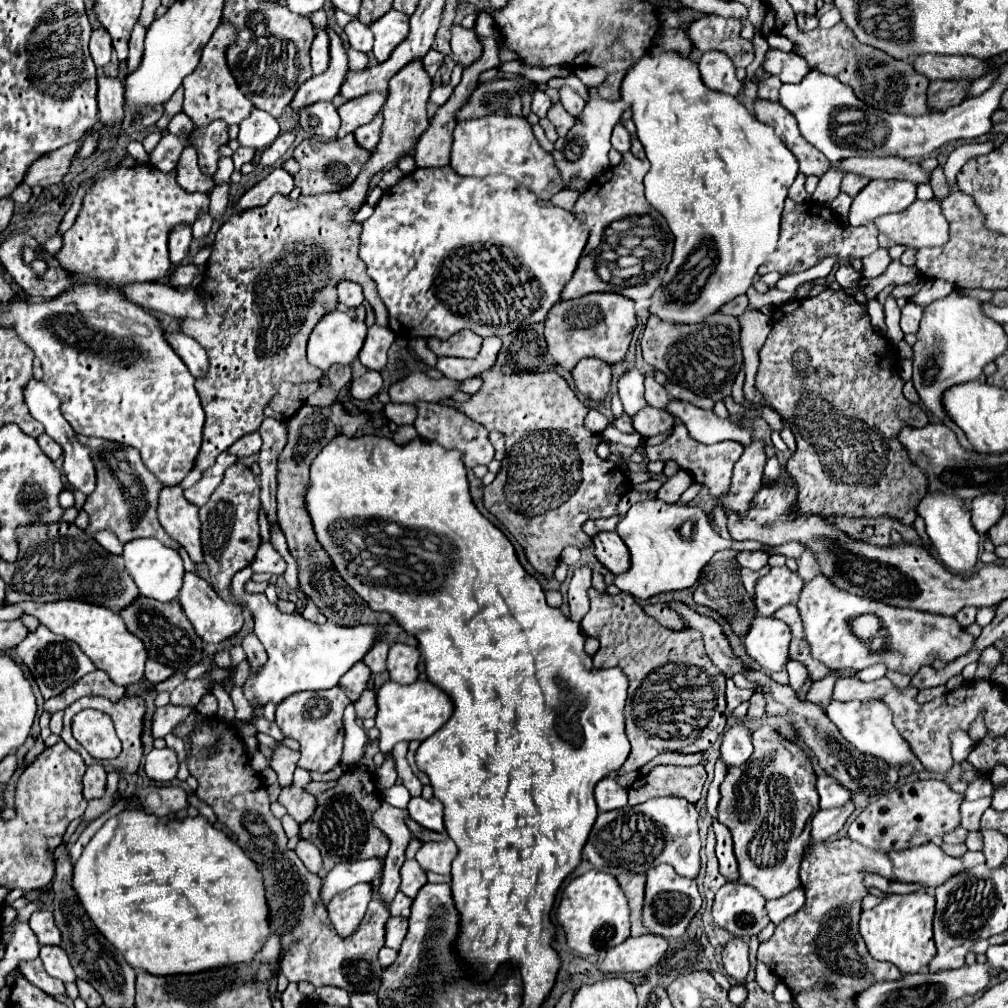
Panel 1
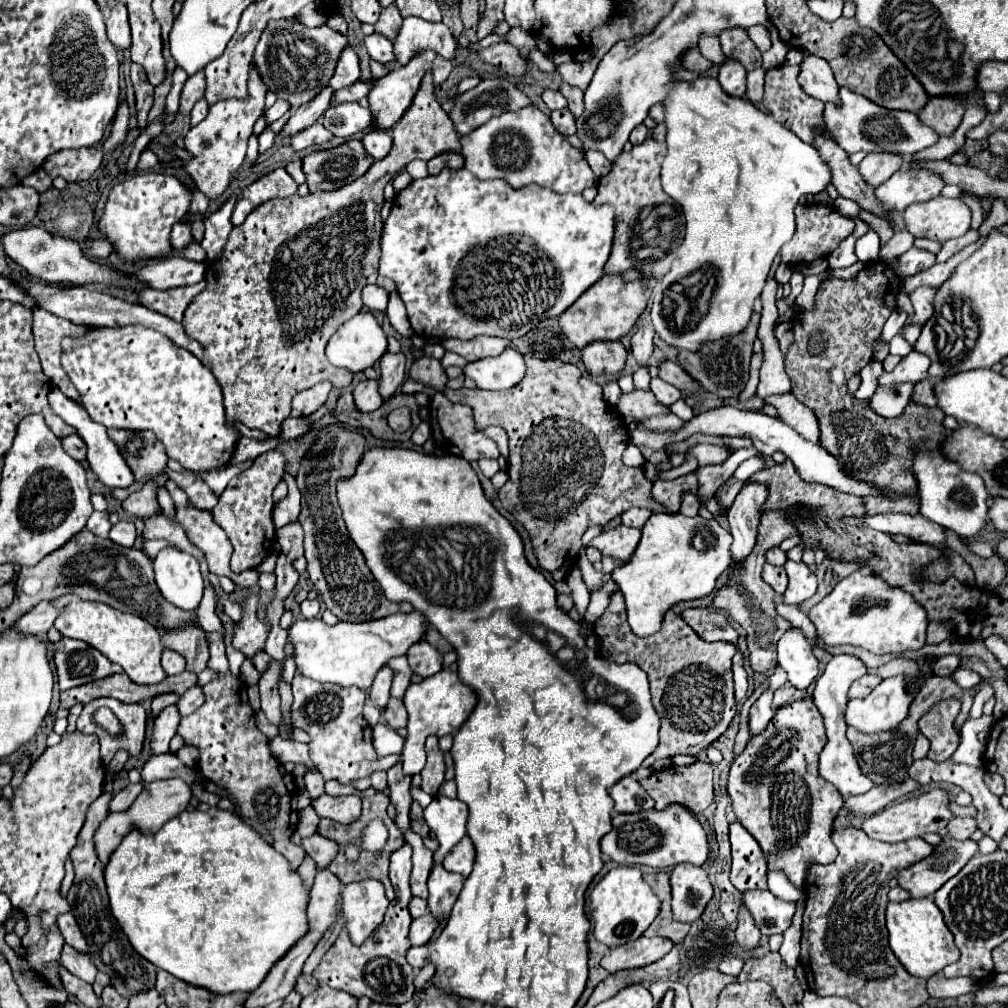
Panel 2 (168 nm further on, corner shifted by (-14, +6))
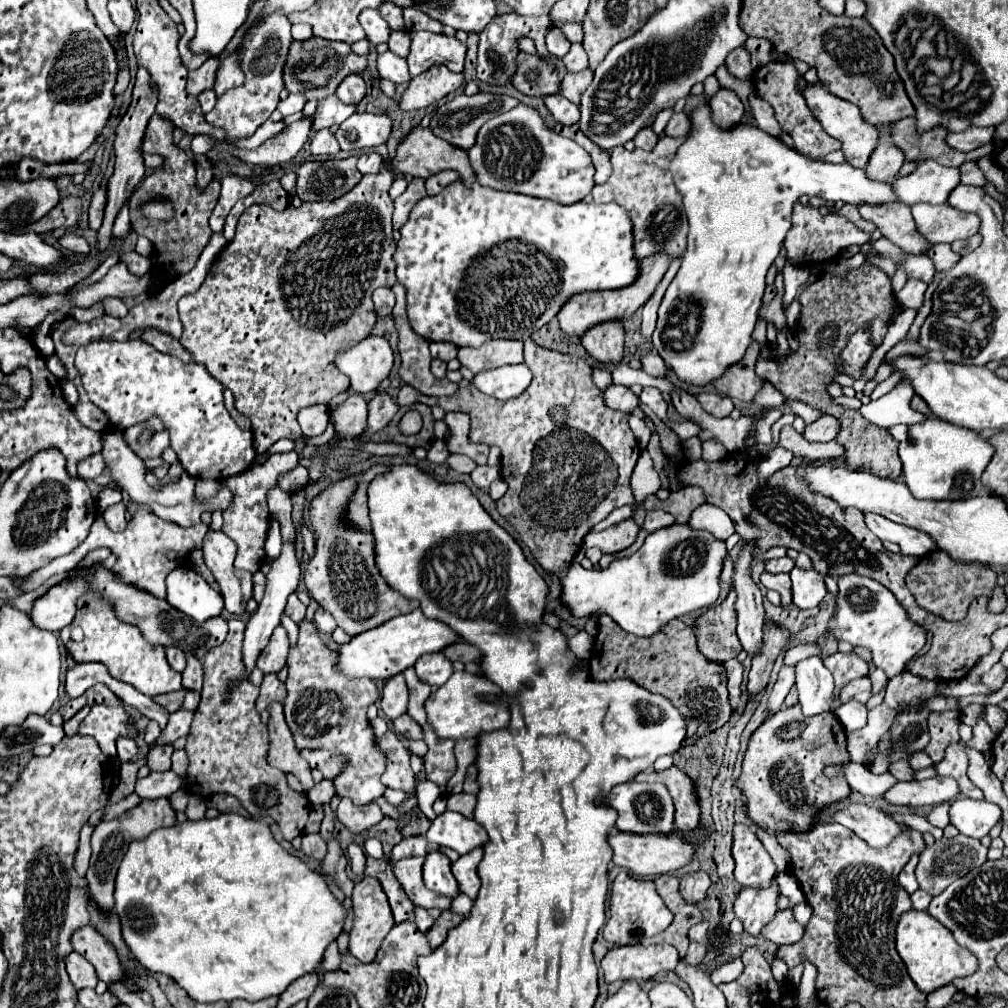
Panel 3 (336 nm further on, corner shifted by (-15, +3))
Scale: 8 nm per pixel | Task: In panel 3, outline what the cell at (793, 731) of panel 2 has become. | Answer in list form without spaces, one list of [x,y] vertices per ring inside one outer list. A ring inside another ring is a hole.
[[[793,705],[771,715],[751,735],[741,775],[735,781],[735,787],[745,797],[749,819],[763,831],[773,833],[811,831],[823,809],[845,801],[851,793],[845,781],[831,781],[823,777],[823,765],[849,759],[845,745],[845,731],[833,713],[807,717],[801,713],[799,705]]]

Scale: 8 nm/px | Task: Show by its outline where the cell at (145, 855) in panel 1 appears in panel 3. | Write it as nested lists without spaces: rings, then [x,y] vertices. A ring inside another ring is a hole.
[[[223,813],[215,819],[199,819],[199,821],[185,821],[177,823],[173,827],[163,827],[151,833],[147,839],[133,841],[121,861],[121,867],[117,871],[115,879],[115,909],[121,919],[121,931],[127,947],[131,949],[133,957],[151,973],[163,973],[175,979],[191,999],[199,1003],[215,1003],[215,1001],[233,1001],[233,999],[245,999],[245,1001],[259,1001],[271,995],[281,995],[291,981],[297,977],[313,971],[317,963],[323,957],[325,947],[337,939],[343,927],[345,909],[341,907],[341,901],[337,901],[323,877],[319,877],[313,869],[309,869],[299,857],[285,851],[271,835],[269,825],[265,821],[245,819],[235,813]]]

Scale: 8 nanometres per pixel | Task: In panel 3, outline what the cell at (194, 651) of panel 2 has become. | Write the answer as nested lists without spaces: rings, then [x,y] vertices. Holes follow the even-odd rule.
[[[187,655],[187,667],[183,671],[183,687],[201,691],[203,683],[203,665],[195,655]]]

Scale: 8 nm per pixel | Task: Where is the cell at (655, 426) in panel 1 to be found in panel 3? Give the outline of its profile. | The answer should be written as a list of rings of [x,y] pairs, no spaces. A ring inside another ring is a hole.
[[[621,385],[607,387],[603,397],[611,409],[619,409],[623,413],[633,413],[635,409],[639,409],[639,397],[631,389]]]

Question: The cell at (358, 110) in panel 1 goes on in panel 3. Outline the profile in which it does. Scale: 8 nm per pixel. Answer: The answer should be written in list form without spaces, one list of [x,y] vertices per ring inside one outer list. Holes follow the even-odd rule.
[[[433,65],[431,69],[423,71],[421,75],[409,81],[399,99],[399,107],[403,111],[425,109],[431,103],[455,91],[461,83],[463,83],[461,73],[451,73],[449,69],[445,69],[445,65]]]

